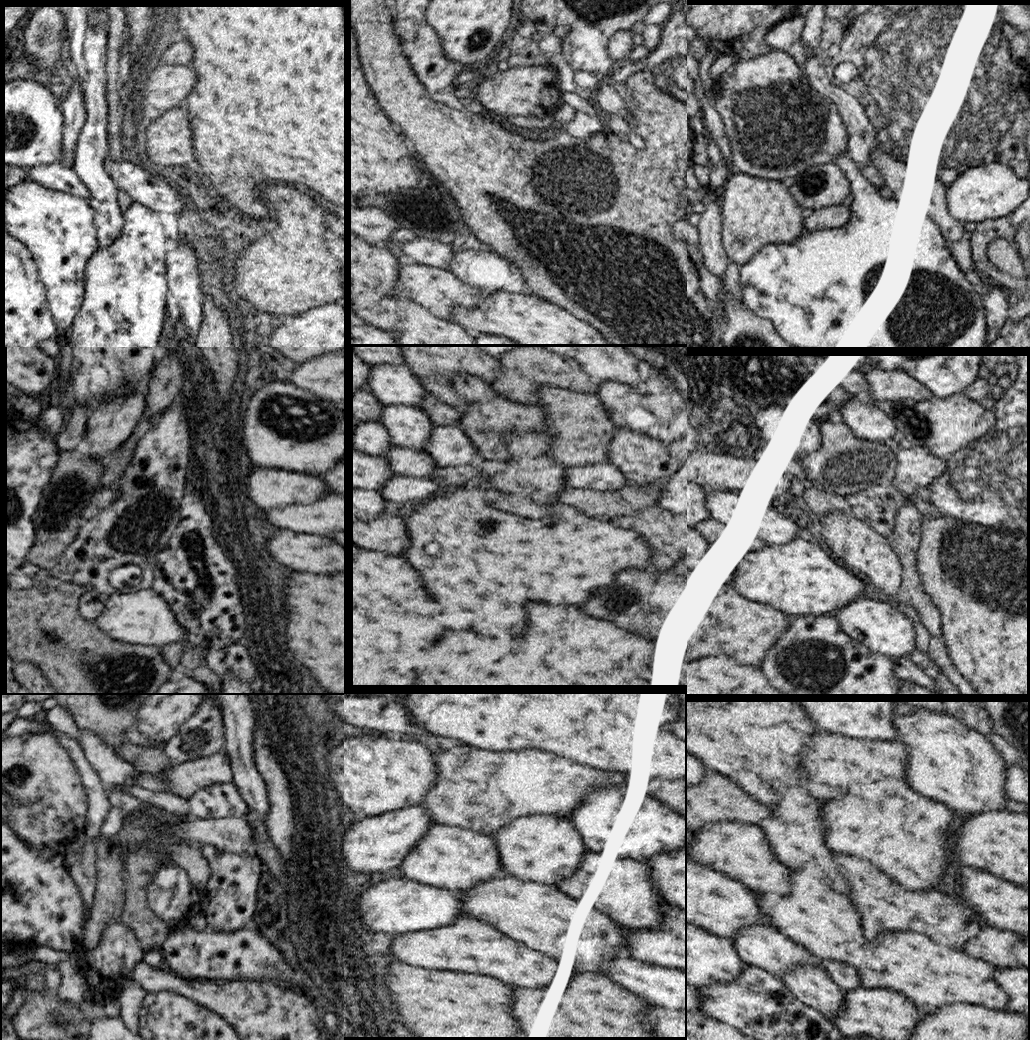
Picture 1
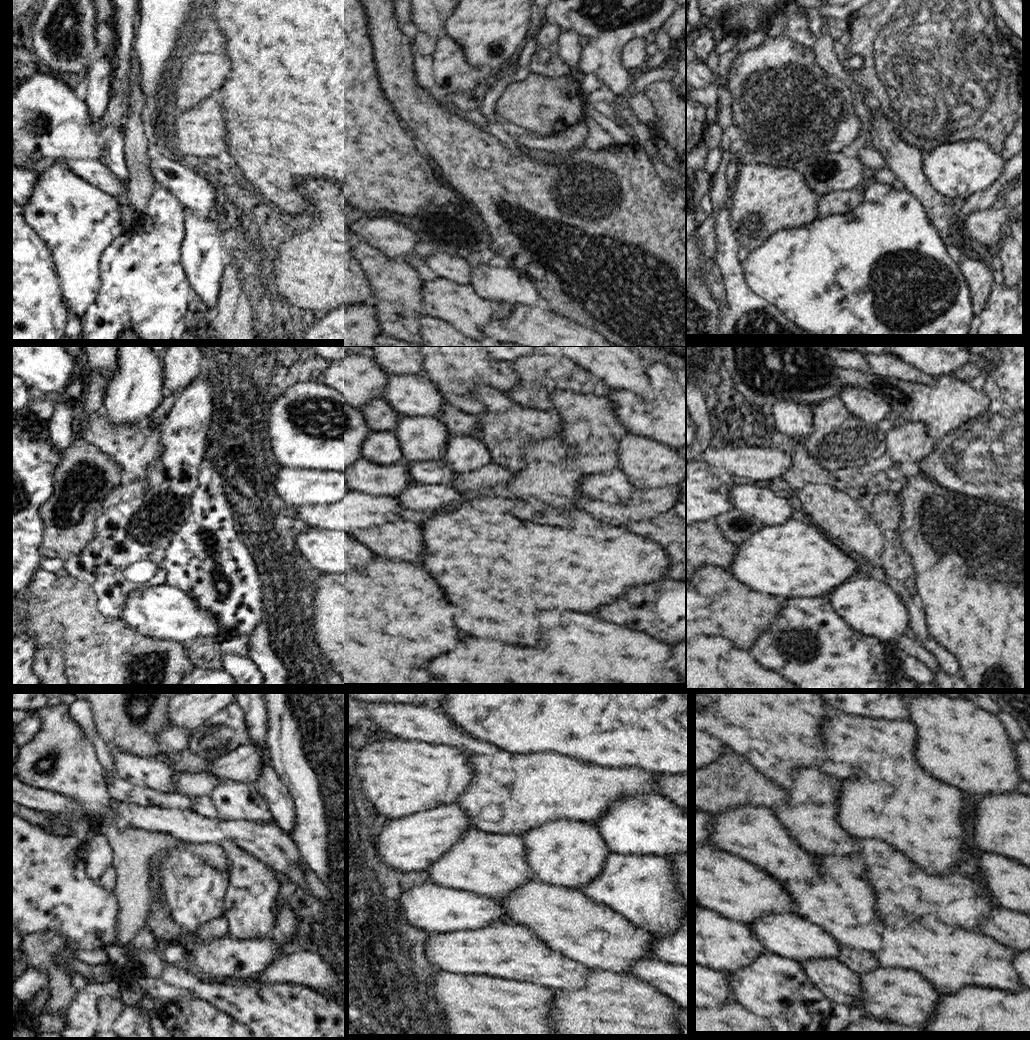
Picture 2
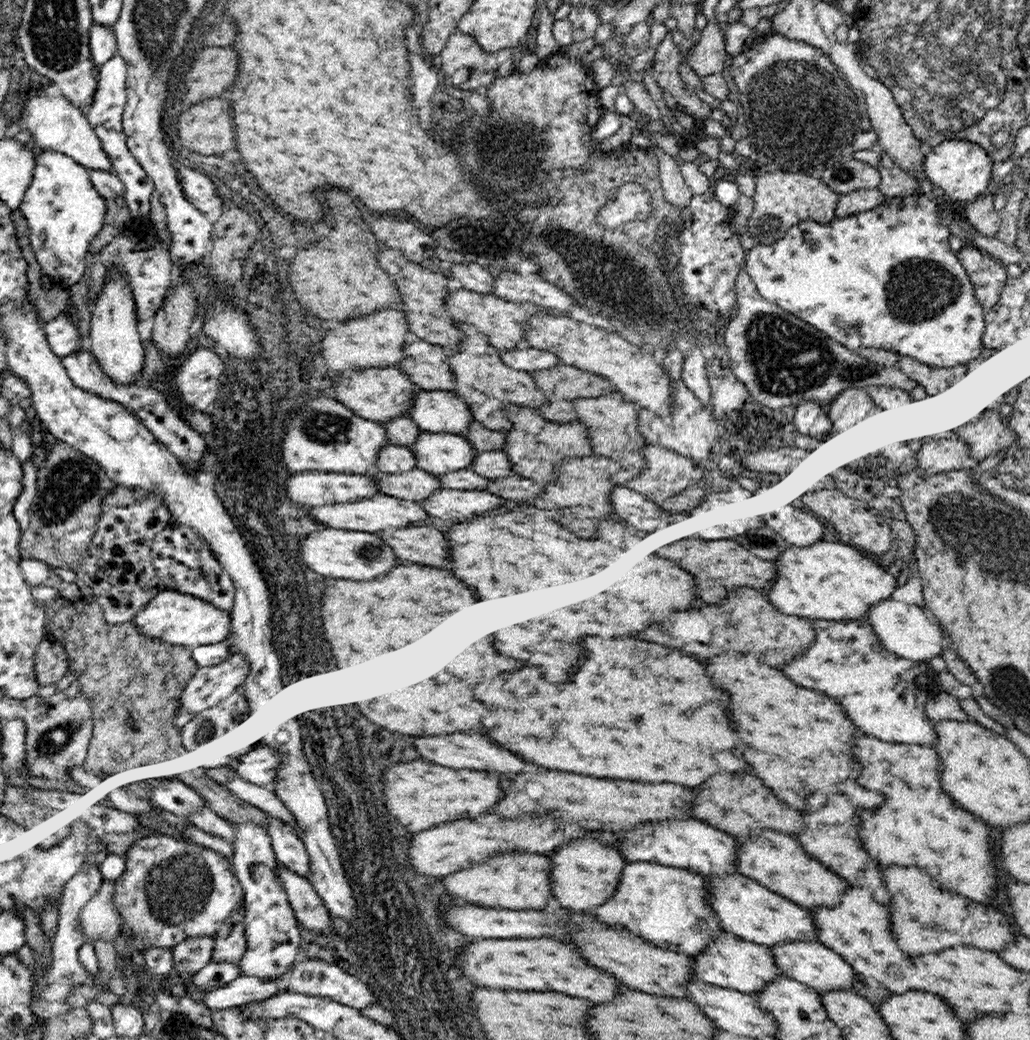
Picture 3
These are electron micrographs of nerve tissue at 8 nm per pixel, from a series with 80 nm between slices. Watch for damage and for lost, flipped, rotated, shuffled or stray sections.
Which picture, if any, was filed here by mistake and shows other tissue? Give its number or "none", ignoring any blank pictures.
none

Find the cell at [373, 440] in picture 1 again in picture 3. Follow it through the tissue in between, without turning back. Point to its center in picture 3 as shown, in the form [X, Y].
[394, 458]

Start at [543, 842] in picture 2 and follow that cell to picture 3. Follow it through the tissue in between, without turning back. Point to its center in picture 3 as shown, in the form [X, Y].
[585, 872]

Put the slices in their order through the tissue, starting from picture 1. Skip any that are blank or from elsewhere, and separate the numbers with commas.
1, 2, 3

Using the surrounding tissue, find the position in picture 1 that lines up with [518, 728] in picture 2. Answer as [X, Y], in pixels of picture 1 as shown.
[501, 726]

